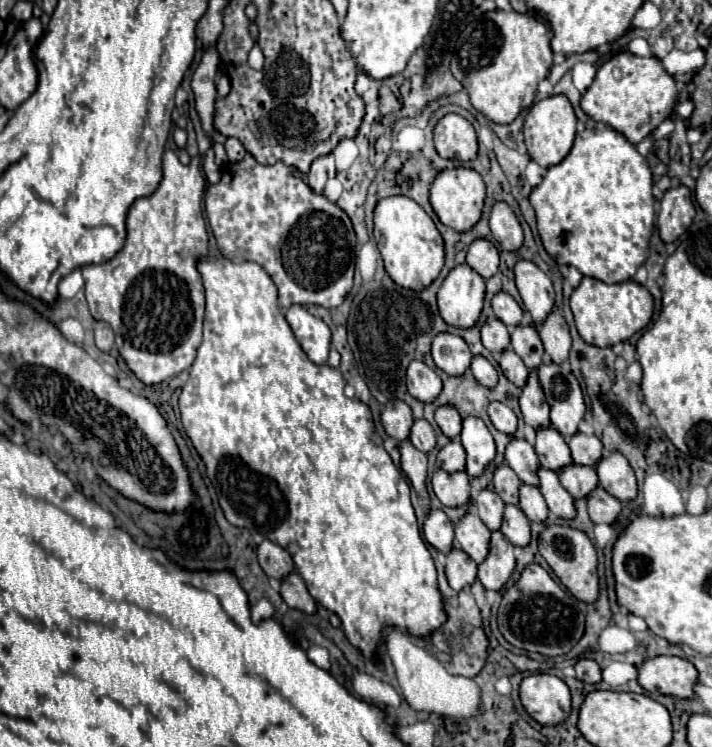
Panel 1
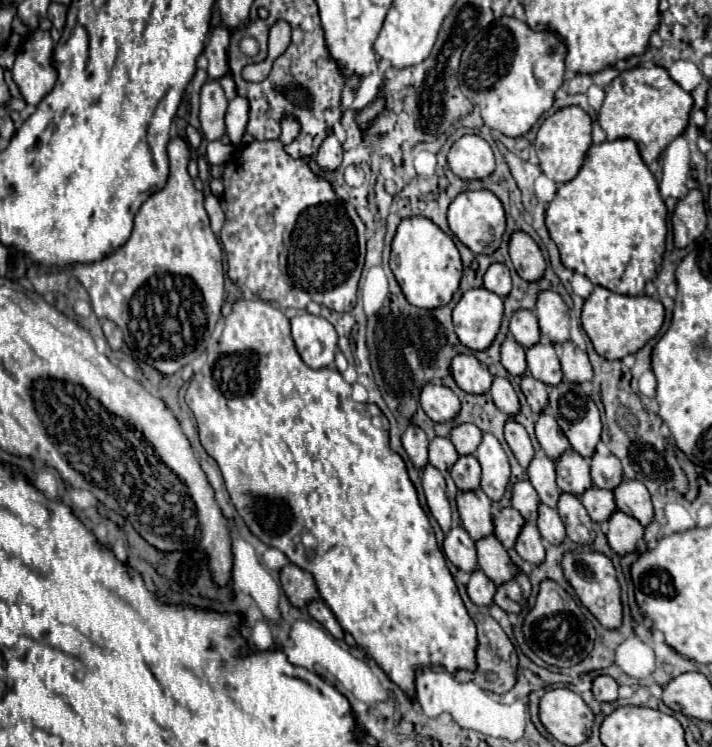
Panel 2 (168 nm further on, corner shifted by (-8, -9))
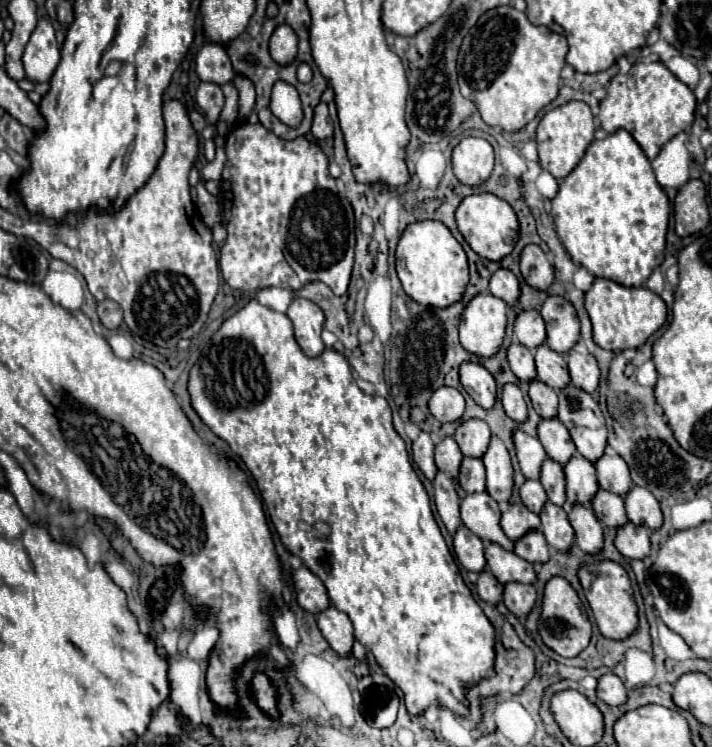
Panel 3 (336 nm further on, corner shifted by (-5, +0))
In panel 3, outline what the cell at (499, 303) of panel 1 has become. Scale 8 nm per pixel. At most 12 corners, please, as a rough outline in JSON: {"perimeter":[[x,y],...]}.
{"perimeter":[[522,311],[514,323],[518,341],[528,349],[546,343],[538,311]]}

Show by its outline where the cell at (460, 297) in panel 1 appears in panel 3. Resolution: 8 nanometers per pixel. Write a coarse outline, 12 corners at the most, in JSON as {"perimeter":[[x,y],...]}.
{"perimeter":[[476,295],[460,321],[460,343],[494,357],[506,333],[506,303]]}

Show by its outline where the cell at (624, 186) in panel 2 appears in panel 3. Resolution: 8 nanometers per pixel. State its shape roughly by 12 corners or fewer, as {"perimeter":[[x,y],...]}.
{"perimeter":[[624,129],[590,143],[550,215],[594,277],[640,287],[670,201]]}

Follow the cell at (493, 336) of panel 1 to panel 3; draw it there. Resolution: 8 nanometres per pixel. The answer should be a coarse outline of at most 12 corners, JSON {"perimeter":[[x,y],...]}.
{"perimeter":[[520,343],[508,349],[512,373],[530,383],[536,379],[532,351]]}

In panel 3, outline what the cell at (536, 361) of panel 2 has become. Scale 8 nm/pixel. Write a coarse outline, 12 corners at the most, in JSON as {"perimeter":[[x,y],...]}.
{"perimeter":[[548,345],[534,351],[538,379],[552,389],[570,383],[566,357]]}

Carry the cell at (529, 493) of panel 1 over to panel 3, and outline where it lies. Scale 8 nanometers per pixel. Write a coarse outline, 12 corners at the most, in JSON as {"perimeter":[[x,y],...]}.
{"perimeter":[[546,503],[540,513],[548,545],[570,551],[574,529],[564,507]]}

